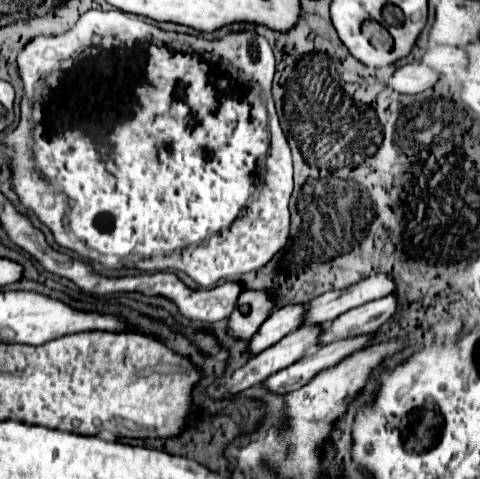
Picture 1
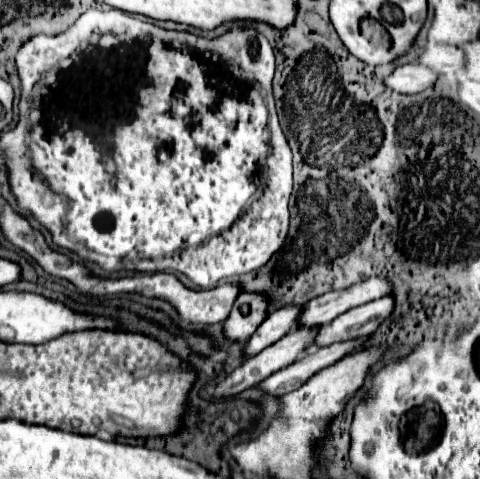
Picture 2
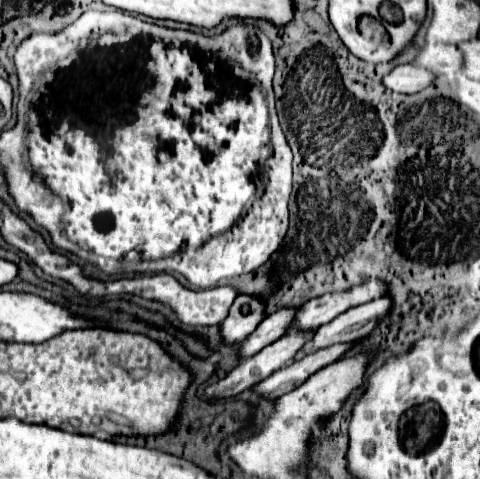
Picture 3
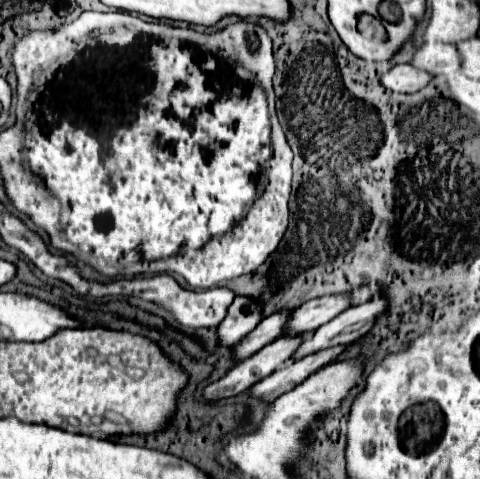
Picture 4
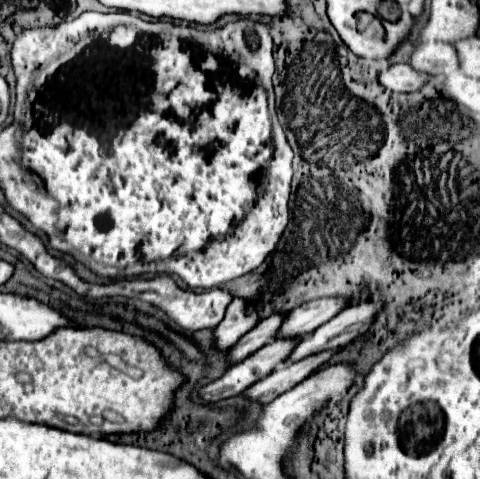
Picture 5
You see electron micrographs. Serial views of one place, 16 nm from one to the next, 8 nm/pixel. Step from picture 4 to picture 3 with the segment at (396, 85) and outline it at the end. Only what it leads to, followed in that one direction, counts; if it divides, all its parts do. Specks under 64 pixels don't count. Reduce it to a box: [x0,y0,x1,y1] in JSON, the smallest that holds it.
[384,64,436,94]

